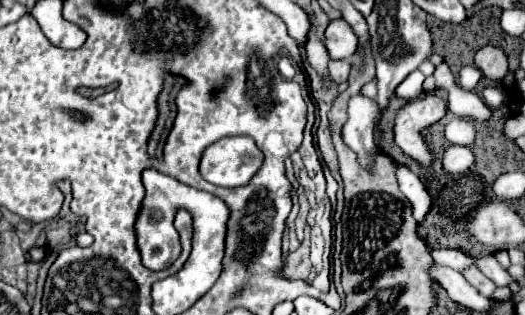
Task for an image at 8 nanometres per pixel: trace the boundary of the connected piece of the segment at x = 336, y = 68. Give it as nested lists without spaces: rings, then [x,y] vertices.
[[[330,61],[328,63],[328,75],[334,83],[344,83],[350,73],[350,63],[348,61]]]

